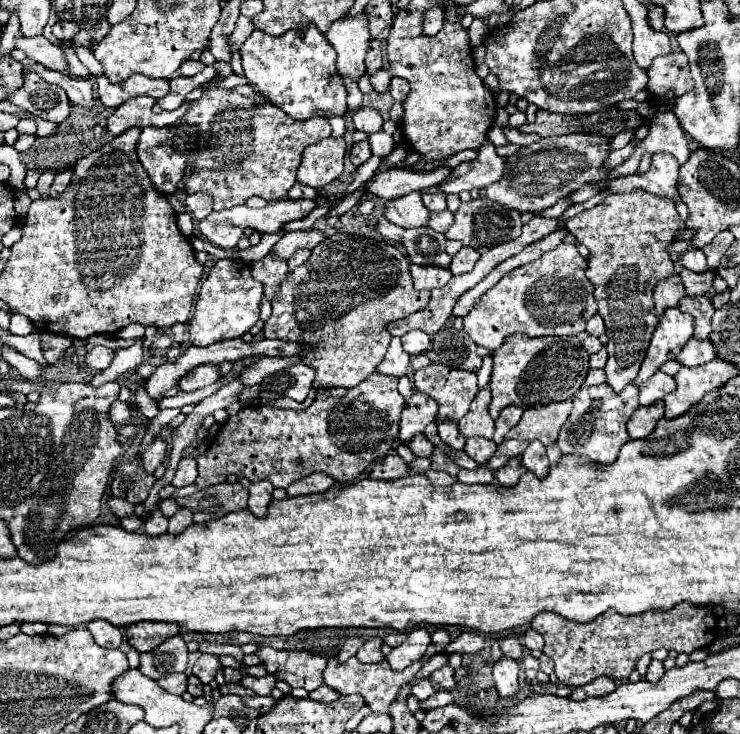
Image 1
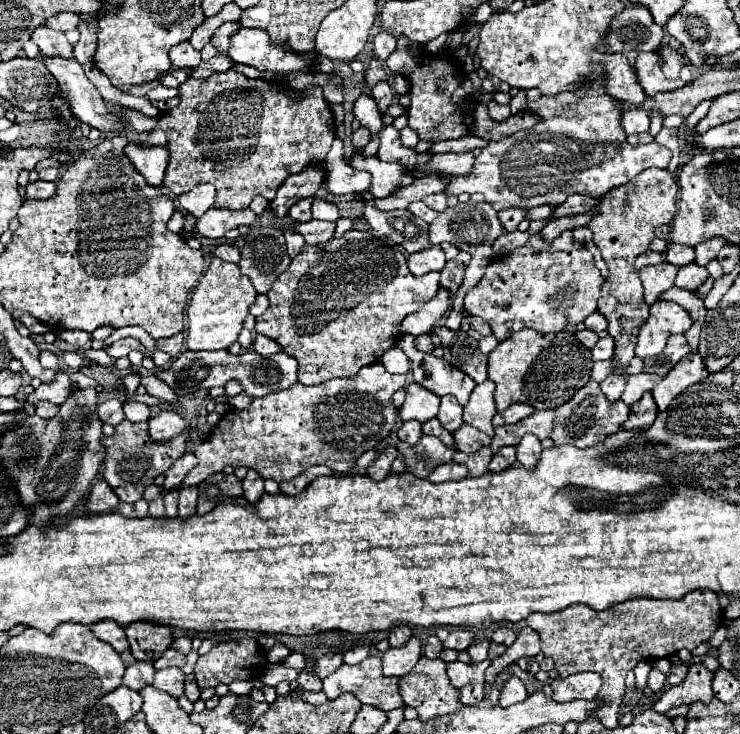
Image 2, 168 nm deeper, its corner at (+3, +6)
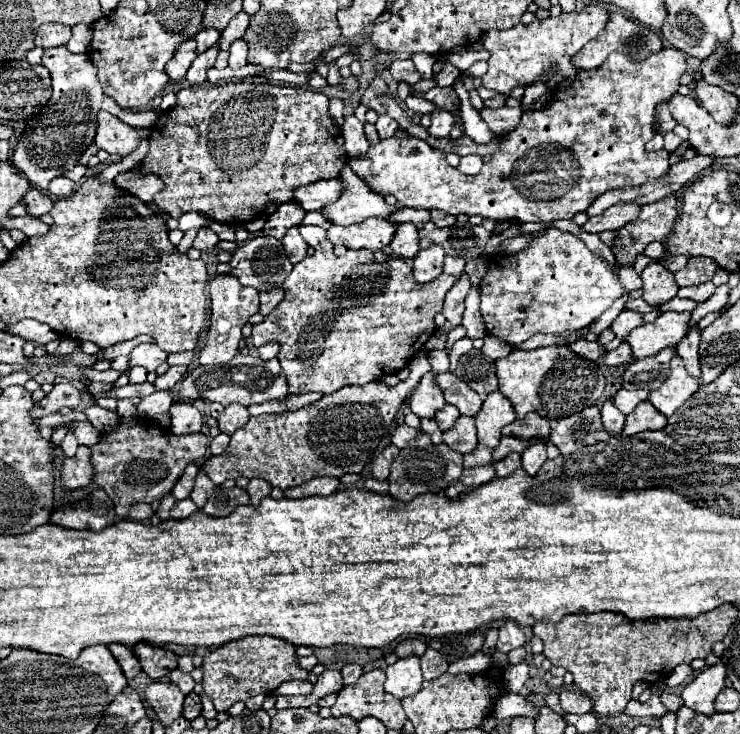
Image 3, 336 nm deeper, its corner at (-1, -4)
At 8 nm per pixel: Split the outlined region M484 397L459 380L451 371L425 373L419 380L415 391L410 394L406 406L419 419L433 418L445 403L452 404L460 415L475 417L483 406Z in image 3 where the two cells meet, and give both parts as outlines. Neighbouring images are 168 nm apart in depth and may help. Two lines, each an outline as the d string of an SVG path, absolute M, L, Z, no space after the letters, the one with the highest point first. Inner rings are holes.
M433 371L425 373L419 380L415 391L410 394L406 406L414 412L419 419L433 418L435 412L445 406L444 394L436 384L436 373Z
M451 371L436 373L436 384L444 394L446 403L452 404L459 410L460 415L475 417L483 406L484 397L459 380Z

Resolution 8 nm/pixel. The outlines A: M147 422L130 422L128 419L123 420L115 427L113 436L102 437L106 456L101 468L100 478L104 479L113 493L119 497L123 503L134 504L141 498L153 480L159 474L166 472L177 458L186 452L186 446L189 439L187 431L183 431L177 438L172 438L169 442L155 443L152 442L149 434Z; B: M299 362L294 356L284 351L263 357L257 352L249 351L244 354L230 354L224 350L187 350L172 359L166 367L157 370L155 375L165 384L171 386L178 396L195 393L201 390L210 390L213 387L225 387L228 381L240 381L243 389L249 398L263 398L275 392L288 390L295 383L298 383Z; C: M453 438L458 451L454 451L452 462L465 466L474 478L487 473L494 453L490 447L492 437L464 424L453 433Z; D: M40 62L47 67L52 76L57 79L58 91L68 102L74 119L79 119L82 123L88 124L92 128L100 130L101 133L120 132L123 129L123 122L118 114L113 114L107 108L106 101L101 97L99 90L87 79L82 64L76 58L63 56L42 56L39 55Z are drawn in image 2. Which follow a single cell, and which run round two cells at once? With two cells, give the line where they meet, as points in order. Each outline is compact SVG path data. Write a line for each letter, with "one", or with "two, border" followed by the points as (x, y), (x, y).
A: one
B: one
C: two, border (489, 446), (485, 445), (470, 453), (458, 451)
D: one

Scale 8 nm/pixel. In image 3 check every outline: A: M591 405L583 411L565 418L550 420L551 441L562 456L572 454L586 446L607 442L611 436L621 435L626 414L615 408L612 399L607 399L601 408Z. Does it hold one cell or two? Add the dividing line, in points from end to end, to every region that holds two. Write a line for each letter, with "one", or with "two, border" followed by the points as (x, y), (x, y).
A: two, border (600, 411), (602, 427), (612, 435)

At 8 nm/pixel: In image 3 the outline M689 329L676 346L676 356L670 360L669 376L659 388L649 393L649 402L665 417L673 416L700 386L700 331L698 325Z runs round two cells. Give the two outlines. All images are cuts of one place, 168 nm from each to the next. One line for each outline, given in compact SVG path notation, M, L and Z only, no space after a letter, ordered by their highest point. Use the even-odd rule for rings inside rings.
M698 325L690 327L689 333L686 333L684 339L676 346L676 356L679 356L684 362L685 371L689 376L700 378L702 376L700 369L699 344L700 331Z
M679 356L670 360L670 374L661 386L650 391L648 400L665 417L673 413L699 389L700 378L689 376Z

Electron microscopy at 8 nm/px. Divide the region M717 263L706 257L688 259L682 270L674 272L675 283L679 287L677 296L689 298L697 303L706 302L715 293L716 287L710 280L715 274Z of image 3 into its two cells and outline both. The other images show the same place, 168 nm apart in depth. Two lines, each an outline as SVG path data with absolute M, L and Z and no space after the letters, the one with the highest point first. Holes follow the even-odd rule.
M706 257L690 258L685 268L674 272L675 283L678 287L687 287L709 282L717 267L717 263L712 259Z
M709 281L699 284L698 286L679 287L677 296L679 298L689 298L689 300L694 300L697 303L703 303L713 296L715 290L715 285L713 282Z

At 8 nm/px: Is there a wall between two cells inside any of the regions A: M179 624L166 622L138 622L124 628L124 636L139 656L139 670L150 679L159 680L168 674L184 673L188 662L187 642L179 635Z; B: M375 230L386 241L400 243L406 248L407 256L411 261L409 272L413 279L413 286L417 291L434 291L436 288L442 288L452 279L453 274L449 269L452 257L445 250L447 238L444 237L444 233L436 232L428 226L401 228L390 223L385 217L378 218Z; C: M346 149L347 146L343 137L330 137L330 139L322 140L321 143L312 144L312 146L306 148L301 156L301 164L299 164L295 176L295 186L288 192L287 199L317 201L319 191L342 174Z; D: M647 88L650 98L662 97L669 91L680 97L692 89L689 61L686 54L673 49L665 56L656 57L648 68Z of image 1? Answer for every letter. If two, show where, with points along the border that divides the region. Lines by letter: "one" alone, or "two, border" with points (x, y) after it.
A: two, border (178, 635), (173, 635), (162, 641), (151, 651), (140, 653)
B: two, border (411, 263), (440, 265), (448, 268)
C: two, border (295, 181), (307, 186), (318, 191)
D: one

